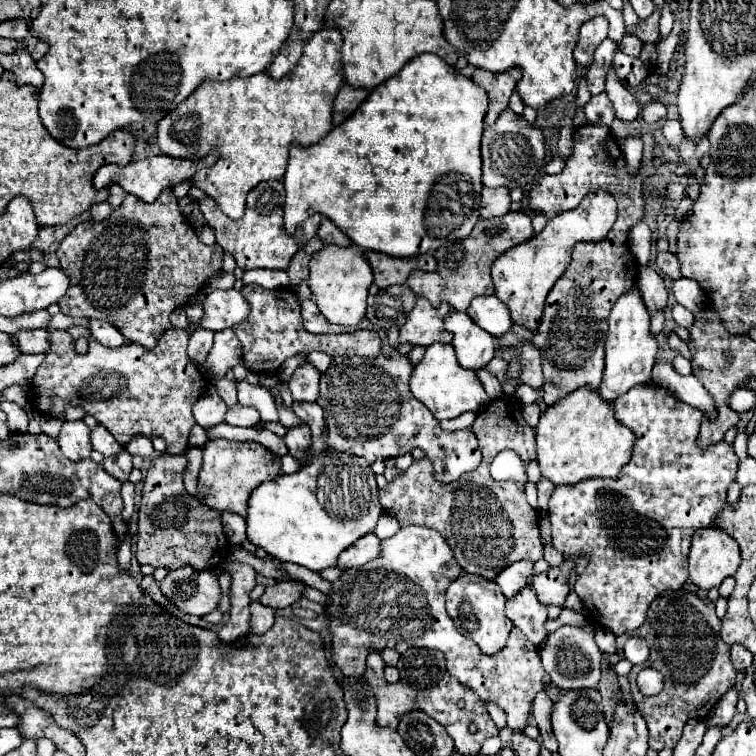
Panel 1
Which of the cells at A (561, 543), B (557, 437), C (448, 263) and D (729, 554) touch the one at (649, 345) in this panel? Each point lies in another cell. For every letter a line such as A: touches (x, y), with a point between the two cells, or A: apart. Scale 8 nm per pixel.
A: touches (630, 389)
B: touches (602, 397)
C: apart
D: apart

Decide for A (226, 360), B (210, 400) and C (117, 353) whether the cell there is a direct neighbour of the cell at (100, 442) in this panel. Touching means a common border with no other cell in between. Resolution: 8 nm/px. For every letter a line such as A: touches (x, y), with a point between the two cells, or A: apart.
A: apart
B: apart
C: touches (111, 434)

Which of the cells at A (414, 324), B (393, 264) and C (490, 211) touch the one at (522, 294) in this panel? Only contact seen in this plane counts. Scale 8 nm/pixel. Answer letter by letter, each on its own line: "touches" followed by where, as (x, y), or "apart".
A: apart
B: apart
C: apart

